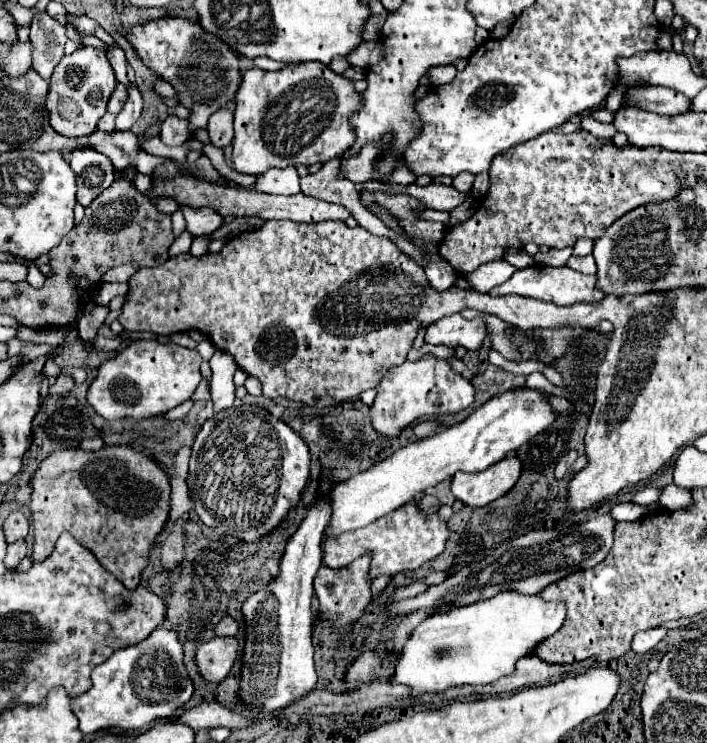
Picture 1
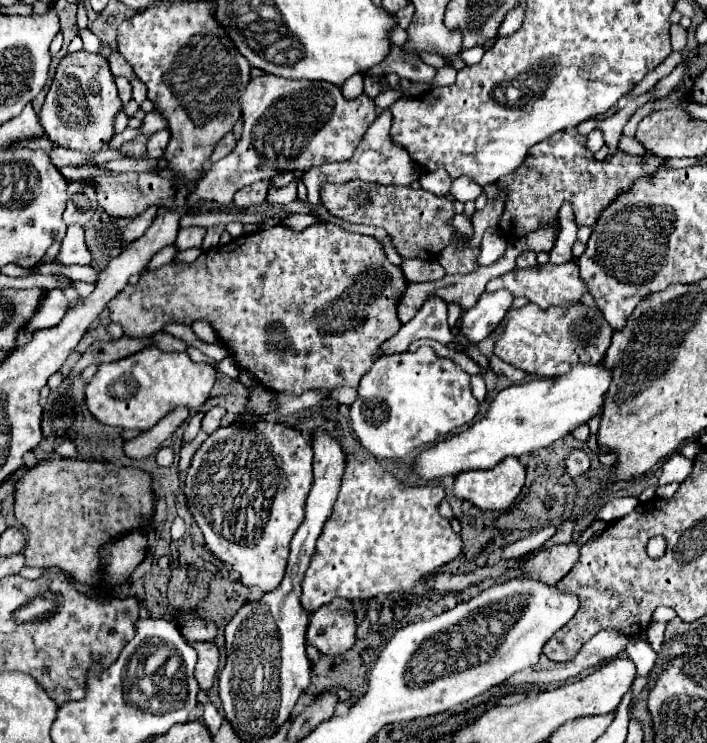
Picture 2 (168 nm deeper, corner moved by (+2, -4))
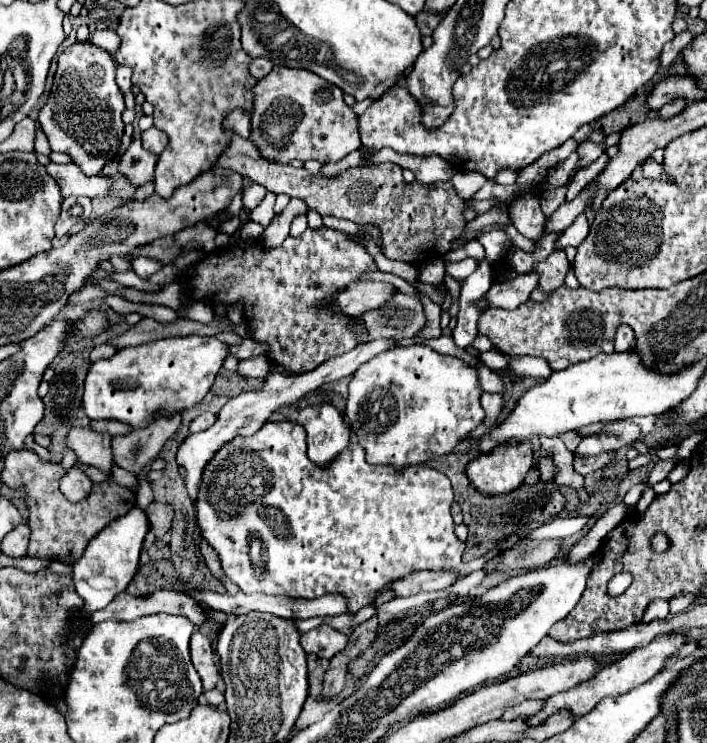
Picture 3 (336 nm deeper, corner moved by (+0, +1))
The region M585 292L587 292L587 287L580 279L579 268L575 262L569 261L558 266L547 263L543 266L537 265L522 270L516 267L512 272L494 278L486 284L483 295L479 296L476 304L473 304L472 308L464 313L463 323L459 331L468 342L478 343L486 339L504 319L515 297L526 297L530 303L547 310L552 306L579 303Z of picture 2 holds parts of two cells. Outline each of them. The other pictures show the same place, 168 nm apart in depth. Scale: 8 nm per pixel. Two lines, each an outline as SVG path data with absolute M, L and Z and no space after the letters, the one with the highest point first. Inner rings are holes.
M569 261L564 264L556 265L547 263L537 265L533 268L517 268L494 278L486 284L485 292L494 293L497 290L509 290L515 297L526 297L530 303L538 305L539 308L547 310L552 306L567 305L569 303L581 302L582 295L587 292L584 282L580 279L577 263Z
M497 290L494 293L483 292L464 313L459 331L468 342L478 343L486 339L491 331L504 319L512 306L515 296L509 290Z

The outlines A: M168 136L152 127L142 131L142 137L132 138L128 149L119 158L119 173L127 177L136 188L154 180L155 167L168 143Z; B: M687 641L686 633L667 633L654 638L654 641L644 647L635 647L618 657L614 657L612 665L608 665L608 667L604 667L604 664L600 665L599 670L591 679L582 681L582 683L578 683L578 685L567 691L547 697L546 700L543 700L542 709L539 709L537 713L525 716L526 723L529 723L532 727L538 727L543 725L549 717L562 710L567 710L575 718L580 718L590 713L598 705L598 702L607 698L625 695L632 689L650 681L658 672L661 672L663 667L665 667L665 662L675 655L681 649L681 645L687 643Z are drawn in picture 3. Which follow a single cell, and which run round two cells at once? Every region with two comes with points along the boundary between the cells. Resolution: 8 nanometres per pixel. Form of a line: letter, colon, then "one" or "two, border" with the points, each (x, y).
A: two, border (141, 138), (141, 145), (158, 156)
B: one

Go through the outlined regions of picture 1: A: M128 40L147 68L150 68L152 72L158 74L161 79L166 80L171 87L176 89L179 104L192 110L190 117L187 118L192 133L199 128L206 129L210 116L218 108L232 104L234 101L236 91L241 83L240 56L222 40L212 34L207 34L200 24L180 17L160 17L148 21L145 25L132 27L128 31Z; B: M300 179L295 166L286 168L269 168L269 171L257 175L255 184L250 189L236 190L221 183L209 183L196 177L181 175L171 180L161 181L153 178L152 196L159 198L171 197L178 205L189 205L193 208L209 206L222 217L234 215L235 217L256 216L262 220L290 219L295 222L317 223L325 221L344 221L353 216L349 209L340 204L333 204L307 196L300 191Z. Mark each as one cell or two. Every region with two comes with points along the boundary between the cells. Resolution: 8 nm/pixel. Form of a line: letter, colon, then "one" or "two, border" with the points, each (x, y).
A: one
B: two, border (248, 189), (272, 194), (288, 195), (300, 193)

